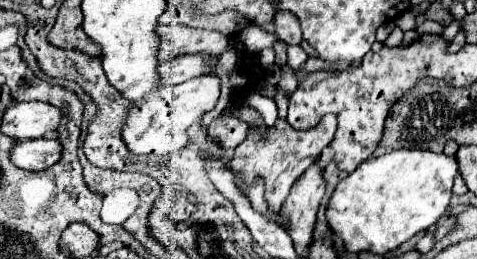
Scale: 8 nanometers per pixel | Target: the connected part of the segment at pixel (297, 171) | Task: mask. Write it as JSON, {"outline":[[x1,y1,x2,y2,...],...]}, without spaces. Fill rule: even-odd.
{"outline":[[325,115,317,127,309,131,295,131,287,121,277,119,275,129,267,129,267,135,261,135,259,129,249,129,249,137,233,151,229,167,241,177,241,193,245,195,253,179,263,179,265,183,265,201,271,215,281,211,283,201,287,199,293,183,319,159,321,151,333,141,337,129,337,117]]}

